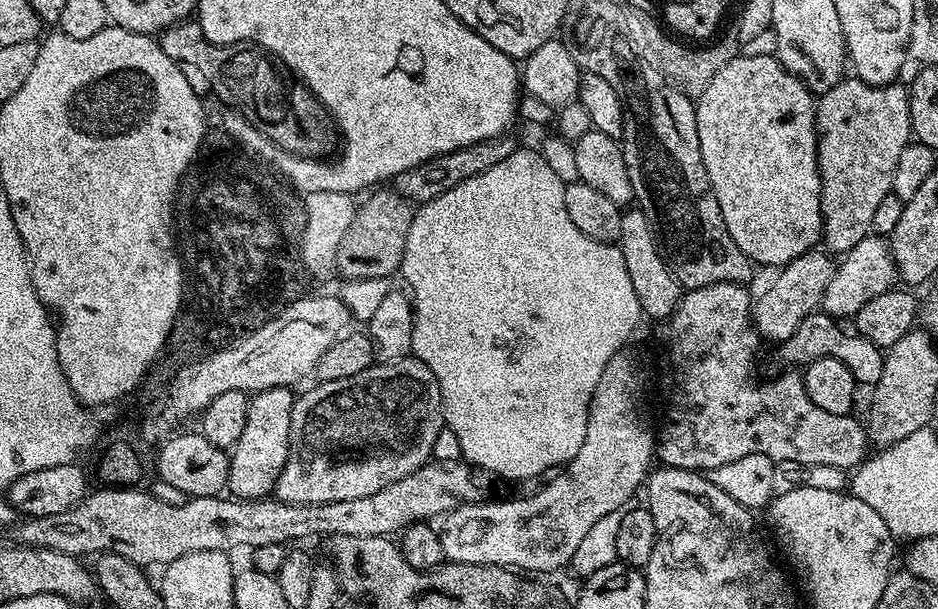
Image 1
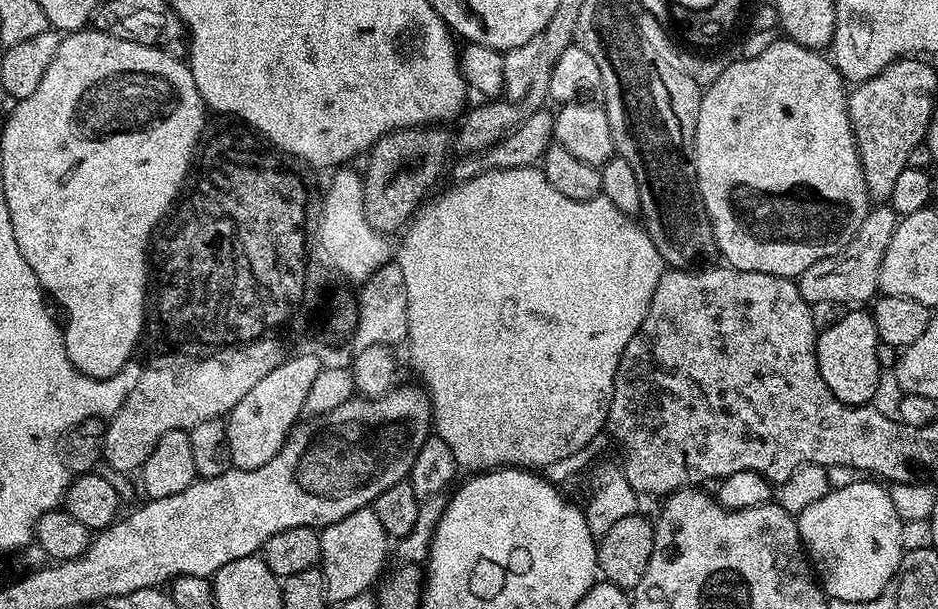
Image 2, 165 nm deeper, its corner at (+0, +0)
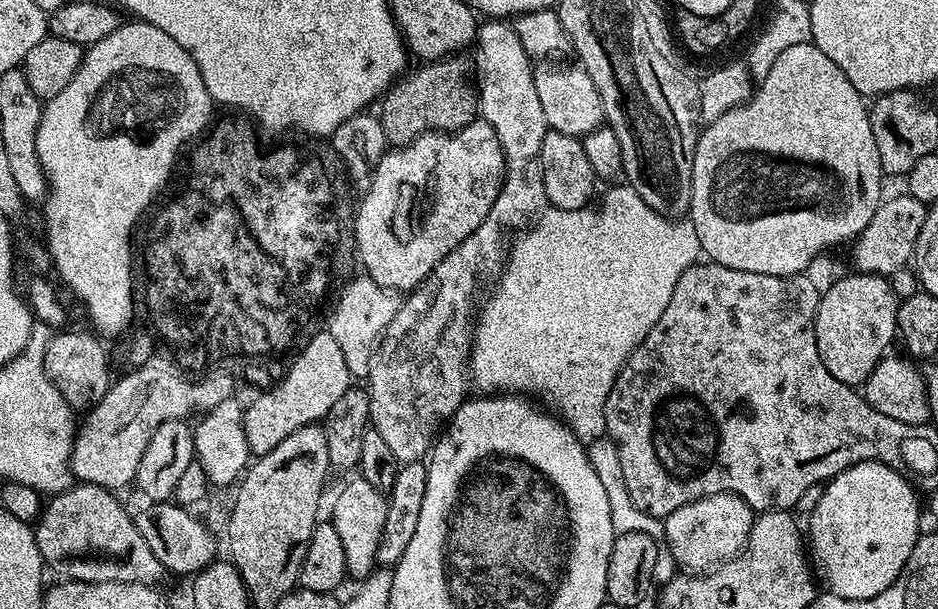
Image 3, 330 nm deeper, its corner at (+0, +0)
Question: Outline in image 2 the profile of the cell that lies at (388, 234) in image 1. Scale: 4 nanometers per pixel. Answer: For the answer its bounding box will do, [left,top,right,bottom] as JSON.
[362,126,450,233]

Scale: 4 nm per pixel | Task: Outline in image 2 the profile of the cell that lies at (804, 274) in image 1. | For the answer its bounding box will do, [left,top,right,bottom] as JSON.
[797,204,897,306]

